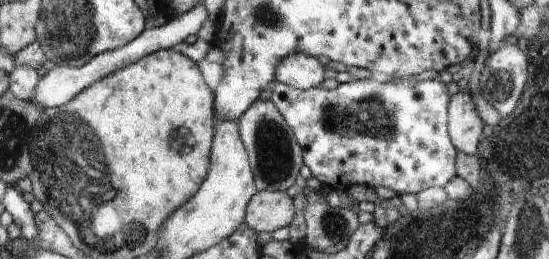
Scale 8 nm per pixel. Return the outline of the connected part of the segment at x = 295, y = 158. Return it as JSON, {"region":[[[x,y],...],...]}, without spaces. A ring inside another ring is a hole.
{"region":[[[258,98],[238,121],[241,142],[249,155],[249,164],[253,170],[253,179],[256,181],[256,190],[286,191],[295,183],[300,167],[303,165],[303,153],[298,145],[294,132],[282,114],[276,109],[272,100]]]}

